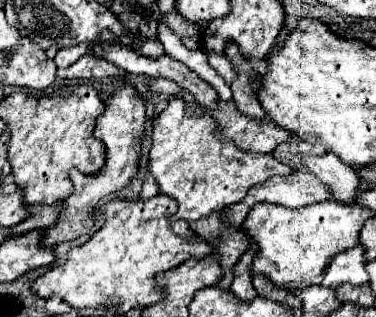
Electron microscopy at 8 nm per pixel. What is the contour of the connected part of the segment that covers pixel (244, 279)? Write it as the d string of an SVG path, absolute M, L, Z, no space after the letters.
M249 249L245 253L245 257L241 257L241 261L235 265L233 273L235 273L235 279L231 283L231 291L241 299L241 301L251 301L257 297L257 291L251 283L251 265L253 265L253 259L257 255L257 249Z

